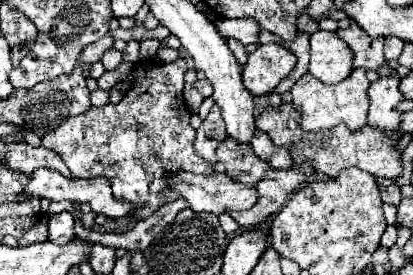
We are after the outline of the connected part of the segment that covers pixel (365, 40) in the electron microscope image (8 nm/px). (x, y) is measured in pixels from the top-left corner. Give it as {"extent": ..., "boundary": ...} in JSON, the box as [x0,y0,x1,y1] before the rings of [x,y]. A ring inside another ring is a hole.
{"extent":[336,22,384,70],"boundary":[[[352,22],[346,30],[336,30],[336,36],[342,38],[354,52],[354,68],[370,68],[378,70],[384,62],[382,46],[384,42],[380,38],[370,38],[356,22]]]}

